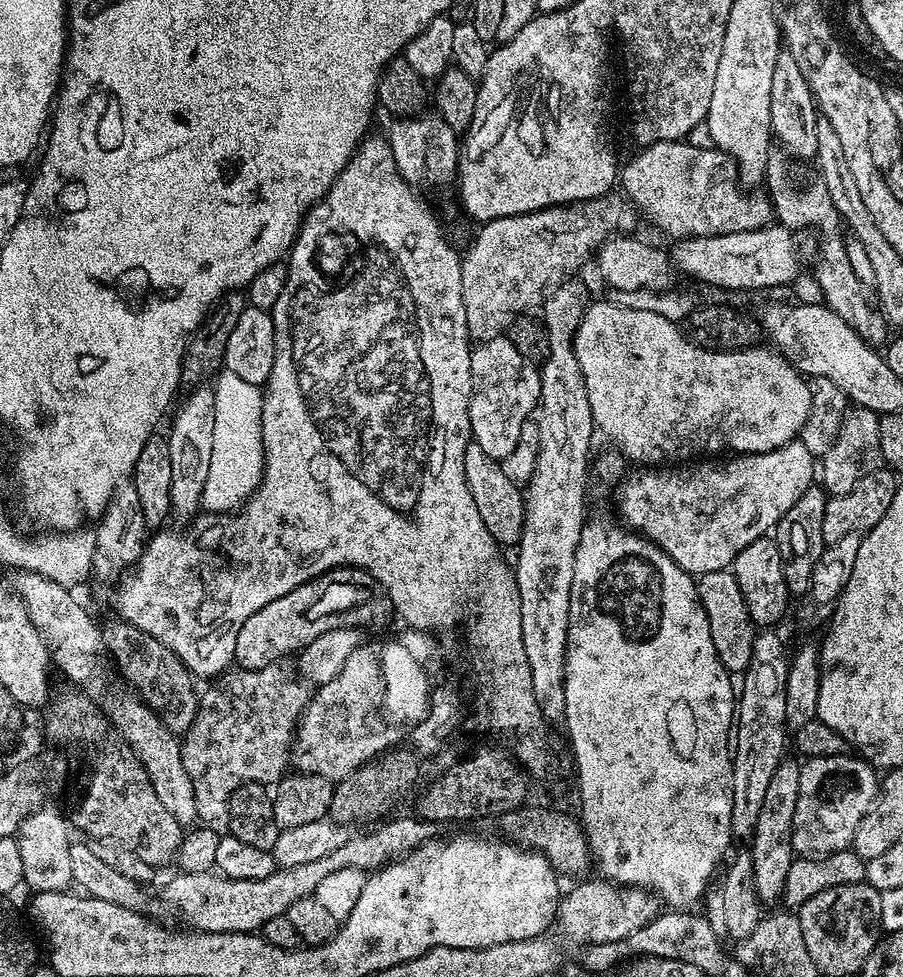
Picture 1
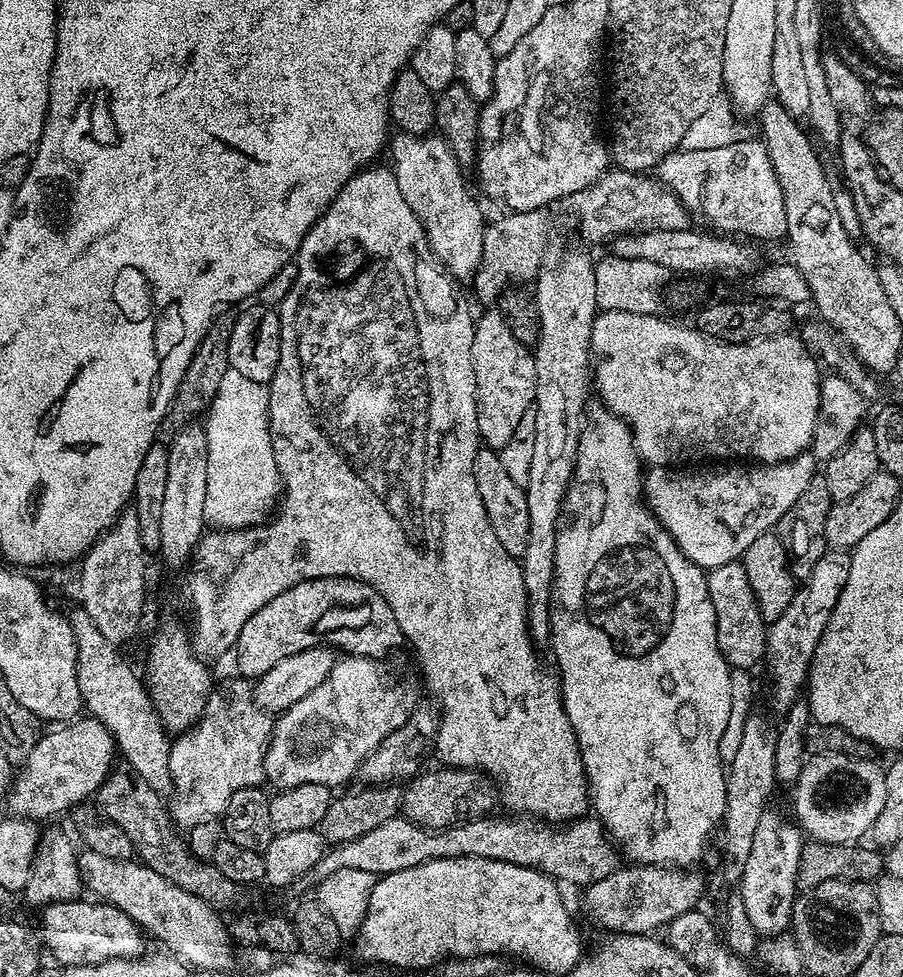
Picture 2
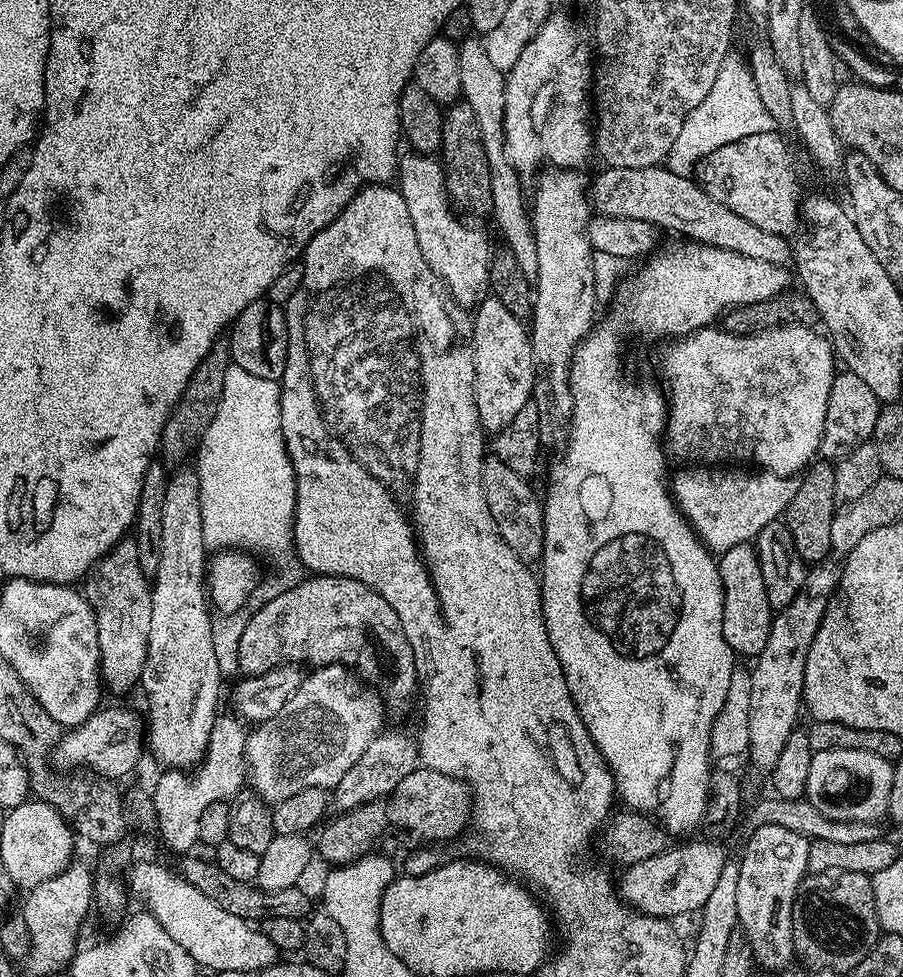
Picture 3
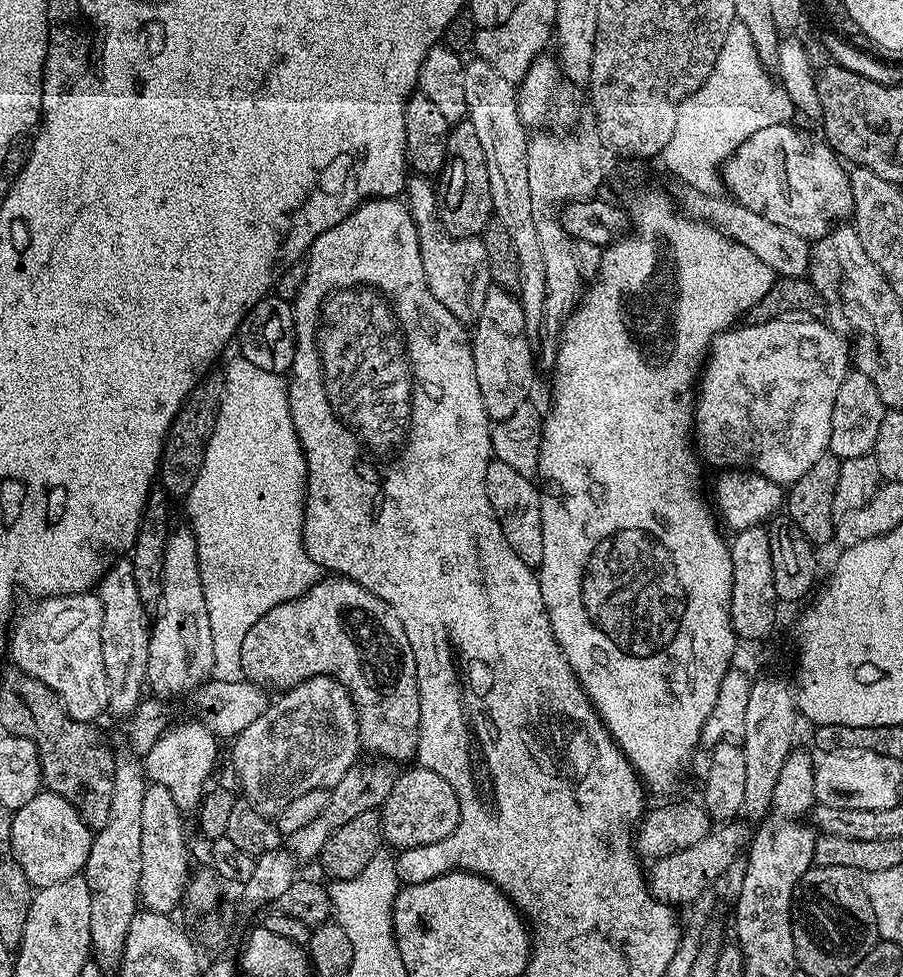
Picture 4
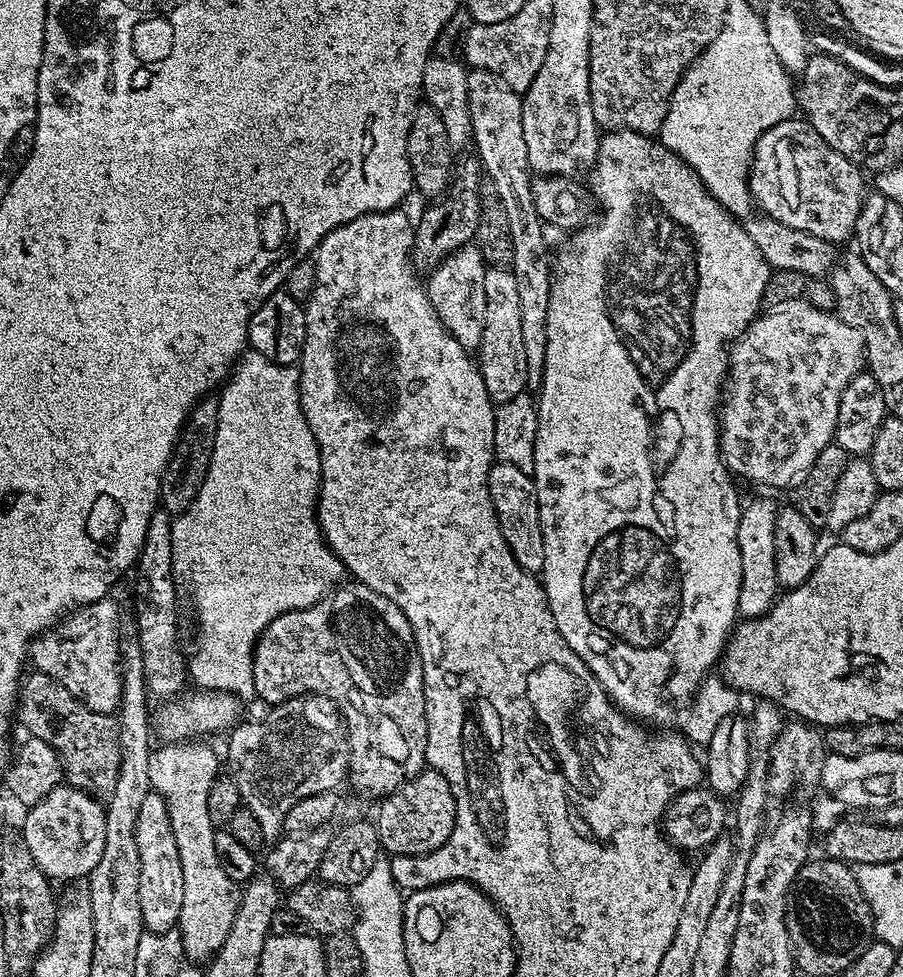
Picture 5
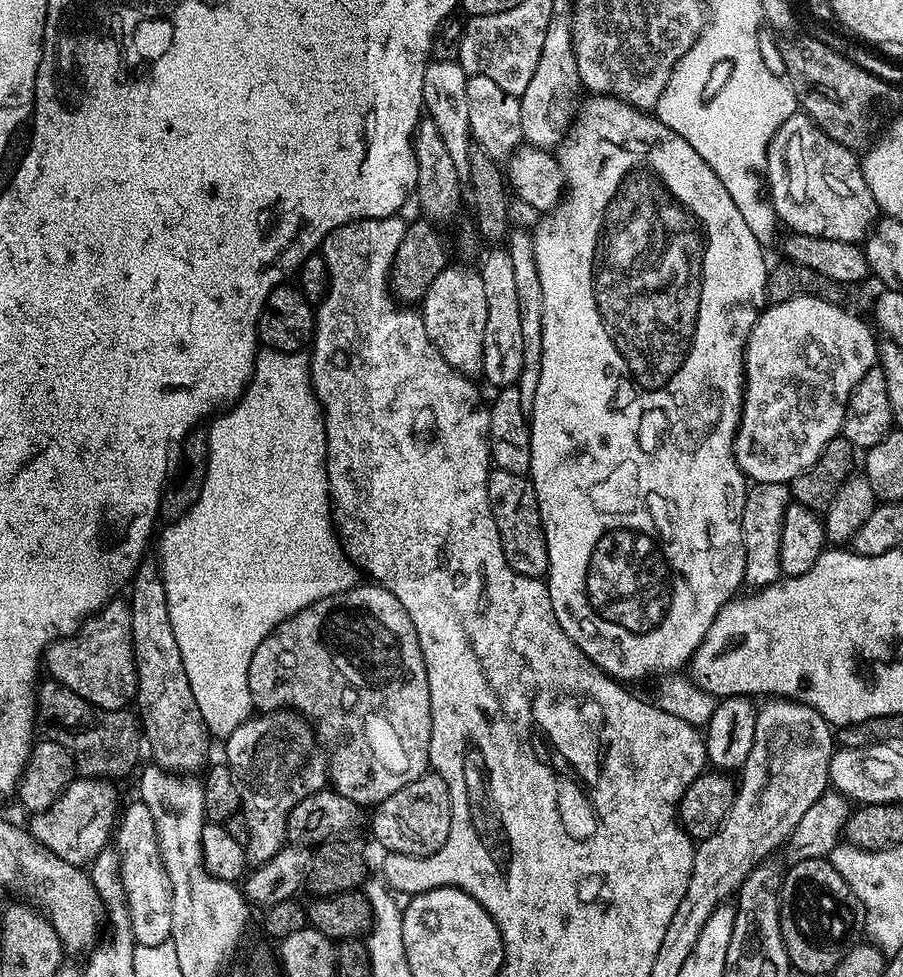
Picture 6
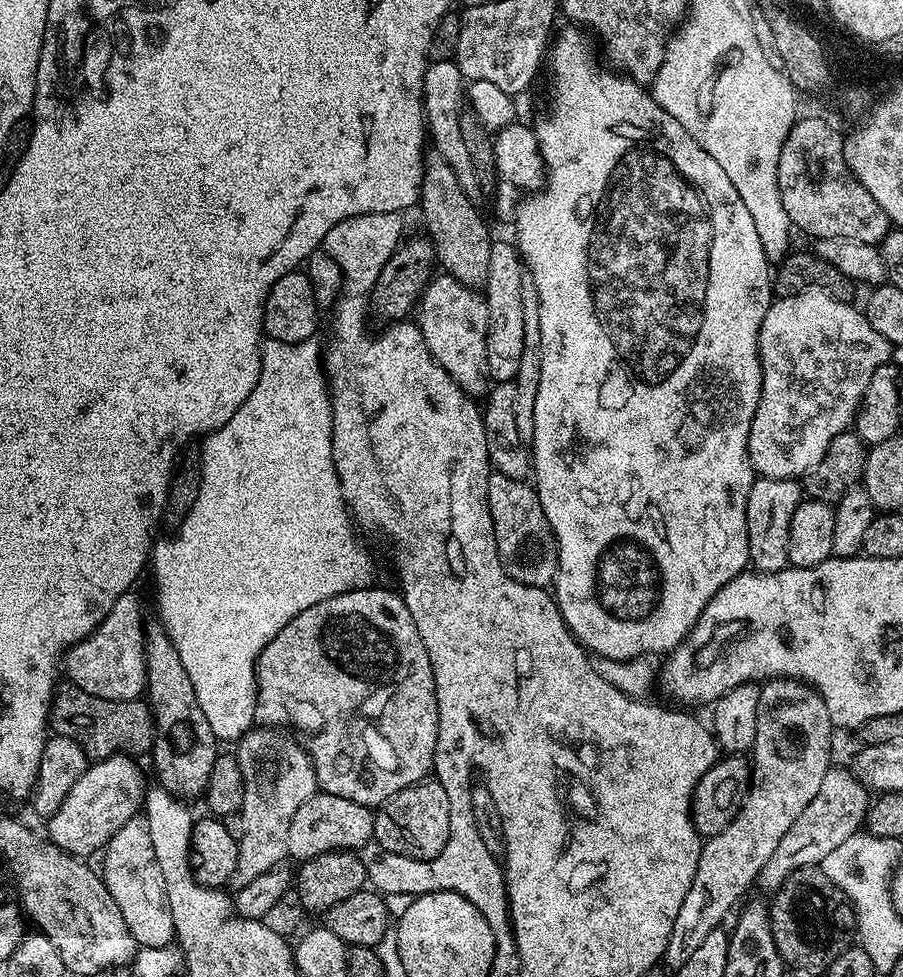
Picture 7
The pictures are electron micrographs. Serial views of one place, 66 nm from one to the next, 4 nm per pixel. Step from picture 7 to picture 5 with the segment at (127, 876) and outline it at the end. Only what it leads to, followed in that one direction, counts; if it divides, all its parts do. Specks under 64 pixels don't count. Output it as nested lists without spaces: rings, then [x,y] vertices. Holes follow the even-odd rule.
[[[148,792],[142,807],[138,809],[134,842],[138,844],[140,855],[138,898],[142,902],[144,927],[149,933],[175,929],[180,923],[182,910],[182,864],[178,862],[178,848],[174,846],[174,832],[170,830],[164,799],[156,792]]]

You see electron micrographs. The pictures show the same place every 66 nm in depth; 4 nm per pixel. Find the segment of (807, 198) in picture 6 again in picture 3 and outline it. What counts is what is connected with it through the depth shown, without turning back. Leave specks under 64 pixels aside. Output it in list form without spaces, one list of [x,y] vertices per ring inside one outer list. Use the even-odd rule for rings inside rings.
[[[775,131],[750,134],[738,142],[718,146],[718,150],[714,150],[714,154],[710,154],[700,161],[698,183],[704,191],[710,194],[710,198],[714,198],[725,204],[730,210],[734,210],[734,214],[738,214],[738,218],[746,218],[746,222],[754,222],[754,226],[759,226],[761,230],[770,230],[770,234],[788,238],[797,231],[796,223],[799,225],[802,220],[802,204],[798,199],[801,192],[799,186],[796,185],[796,168],[792,165],[792,152],[788,149],[787,142],[776,135]]]

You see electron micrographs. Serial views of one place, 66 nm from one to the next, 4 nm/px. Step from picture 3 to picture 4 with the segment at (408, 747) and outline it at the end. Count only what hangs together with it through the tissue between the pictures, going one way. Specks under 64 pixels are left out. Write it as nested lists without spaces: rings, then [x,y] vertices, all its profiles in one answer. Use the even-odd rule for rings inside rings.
[[[372,760],[366,761],[365,764],[357,762],[352,765],[350,770],[346,770],[346,774],[342,774],[342,778],[338,778],[338,782],[328,793],[326,810],[322,810],[322,814],[318,814],[318,818],[314,818],[314,822],[302,826],[302,830],[294,830],[294,834],[287,837],[286,847],[297,861],[315,861],[319,857],[320,851],[326,846],[326,842],[330,842],[333,834],[342,826],[346,826],[346,822],[350,822],[350,818],[358,818],[358,814],[375,812],[383,808],[390,790],[394,790],[398,768],[392,762]]]

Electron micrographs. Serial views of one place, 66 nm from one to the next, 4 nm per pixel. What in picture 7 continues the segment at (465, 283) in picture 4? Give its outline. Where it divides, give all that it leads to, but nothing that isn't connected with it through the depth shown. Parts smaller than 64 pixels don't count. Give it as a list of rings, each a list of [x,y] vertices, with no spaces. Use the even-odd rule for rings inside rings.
[[[447,274],[429,281],[418,303],[418,323],[430,354],[454,378],[454,382],[467,396],[480,398],[490,387],[486,362],[488,337],[488,311],[483,295],[475,287],[468,287]]]

